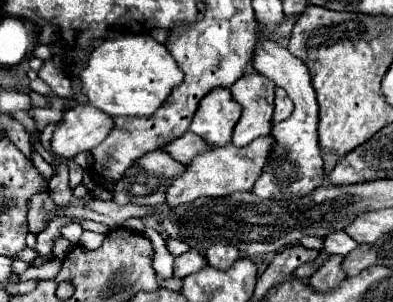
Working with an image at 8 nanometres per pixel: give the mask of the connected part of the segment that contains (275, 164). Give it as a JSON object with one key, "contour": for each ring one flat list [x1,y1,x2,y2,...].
{"contour":[[270,39,258,41,252,55,252,65,258,73,272,79,278,87,286,89,288,97,294,101,294,113,272,127,270,135,274,139,274,145,268,155,268,163,260,173,260,179,256,179,254,183,252,193,256,193,262,199,292,199,308,195,324,183,322,153,318,145,318,103,308,67,304,67,300,59,292,57,286,47]]}

